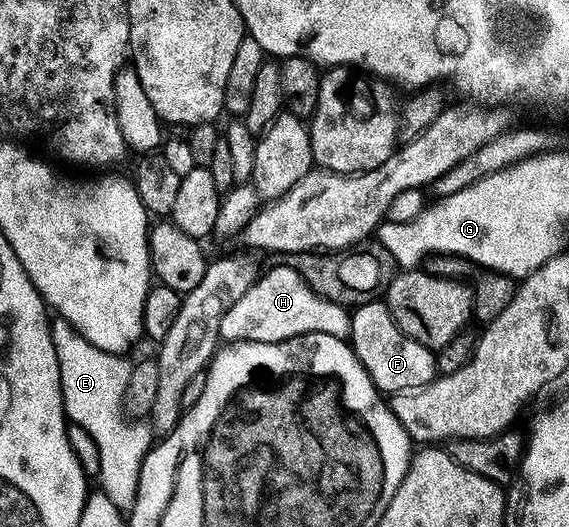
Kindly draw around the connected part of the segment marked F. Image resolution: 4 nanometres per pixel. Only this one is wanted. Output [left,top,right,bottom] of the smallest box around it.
[348,301,439,393]

